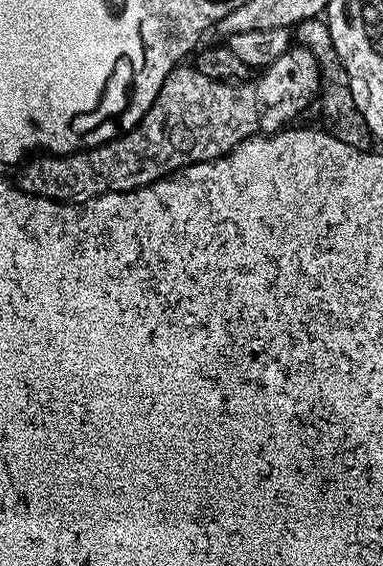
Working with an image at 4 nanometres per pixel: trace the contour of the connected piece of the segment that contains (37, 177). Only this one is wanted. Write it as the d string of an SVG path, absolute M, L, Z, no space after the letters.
M291 47L257 75L234 84L227 80L210 79L193 67L176 67L168 79L164 79L152 107L148 107L137 127L129 129L121 137L114 137L102 145L80 149L62 159L45 156L33 160L22 172L18 188L28 195L63 203L99 197L101 193L133 193L135 189L151 185L186 165L214 161L249 137L273 135L287 128L293 122L290 120L300 116L309 107L310 100L319 96L321 88L322 69L312 51L305 47Z

